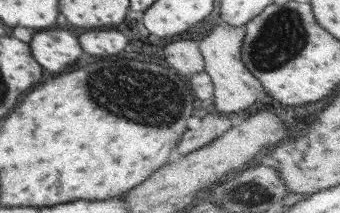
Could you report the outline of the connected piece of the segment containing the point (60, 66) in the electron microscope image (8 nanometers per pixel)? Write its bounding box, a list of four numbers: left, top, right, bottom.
[29,29,81,73]

